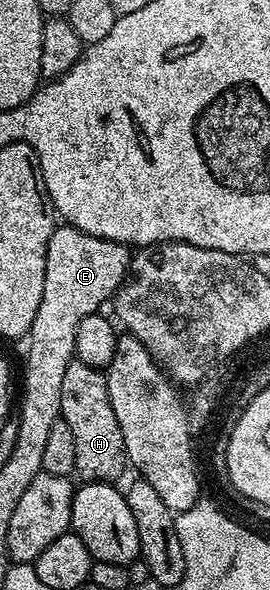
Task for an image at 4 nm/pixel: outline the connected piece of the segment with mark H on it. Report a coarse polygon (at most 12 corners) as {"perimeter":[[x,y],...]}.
{"perimeter":[[74,358],[61,419],[75,438],[75,472],[117,482],[123,430],[105,372]]}

